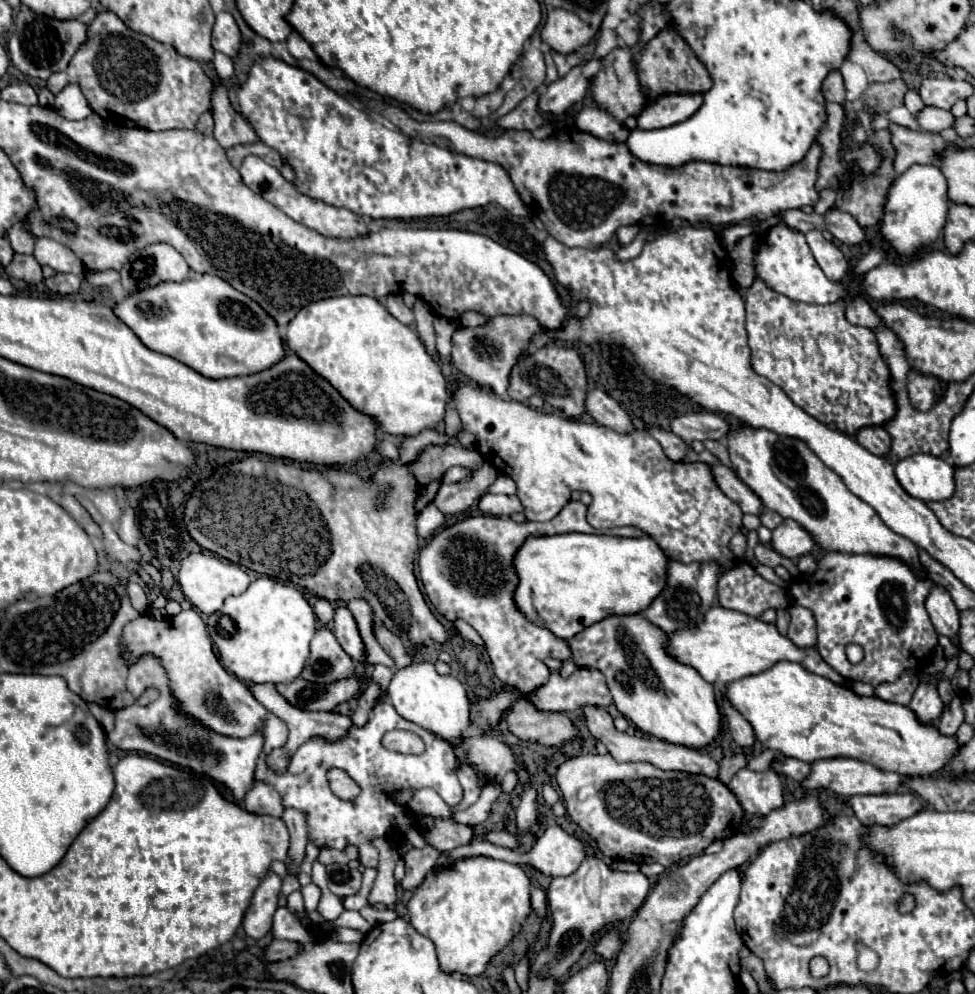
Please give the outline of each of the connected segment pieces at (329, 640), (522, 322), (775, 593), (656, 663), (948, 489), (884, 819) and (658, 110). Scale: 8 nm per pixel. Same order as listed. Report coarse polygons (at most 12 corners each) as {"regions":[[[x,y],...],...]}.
{"regions":[[[321,626],[301,678],[333,684],[355,676],[335,634]],[[497,316],[453,334],[453,366],[507,400],[509,372],[541,326]],[[747,562],[719,578],[723,608],[759,618],[789,606],[785,590]],[[643,612],[569,640],[617,710],[659,740],[719,734],[713,684]],[[931,454],[897,462],[905,492],[923,502],[947,500],[953,466]],[[917,794],[847,798],[861,824],[895,824],[923,810]],[[701,94],[653,100],[637,116],[637,128],[679,124],[701,106]]]}

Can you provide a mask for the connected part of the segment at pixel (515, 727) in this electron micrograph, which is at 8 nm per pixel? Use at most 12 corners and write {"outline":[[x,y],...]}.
{"outline":[[517,700],[507,726],[519,740],[561,746],[579,732],[565,712]]}

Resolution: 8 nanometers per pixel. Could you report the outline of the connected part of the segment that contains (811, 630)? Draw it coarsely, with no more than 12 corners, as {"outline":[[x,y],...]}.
{"outline":[[791,606],[789,638],[815,646],[815,616],[809,608]]}

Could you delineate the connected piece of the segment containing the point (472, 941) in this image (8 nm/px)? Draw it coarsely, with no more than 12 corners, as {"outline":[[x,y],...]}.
{"outline":[[473,856],[409,900],[445,974],[479,976],[531,914],[521,866]]}

